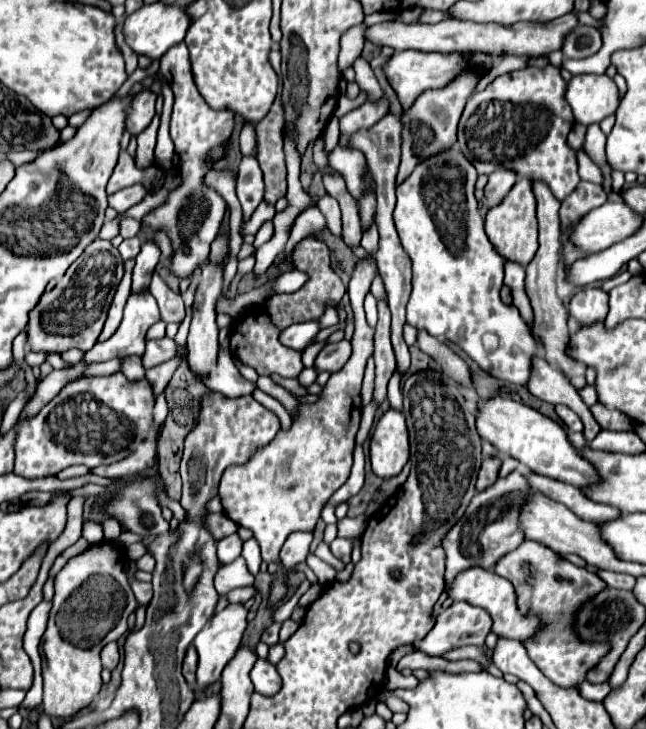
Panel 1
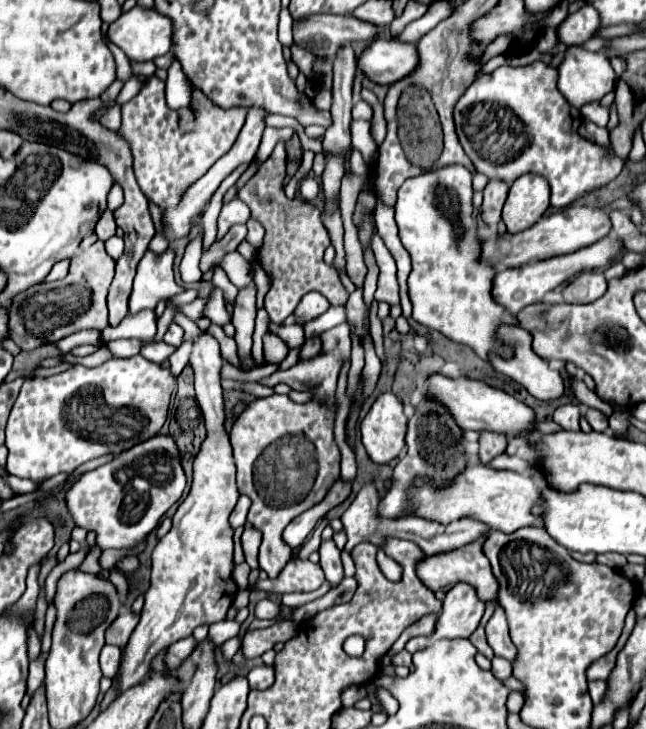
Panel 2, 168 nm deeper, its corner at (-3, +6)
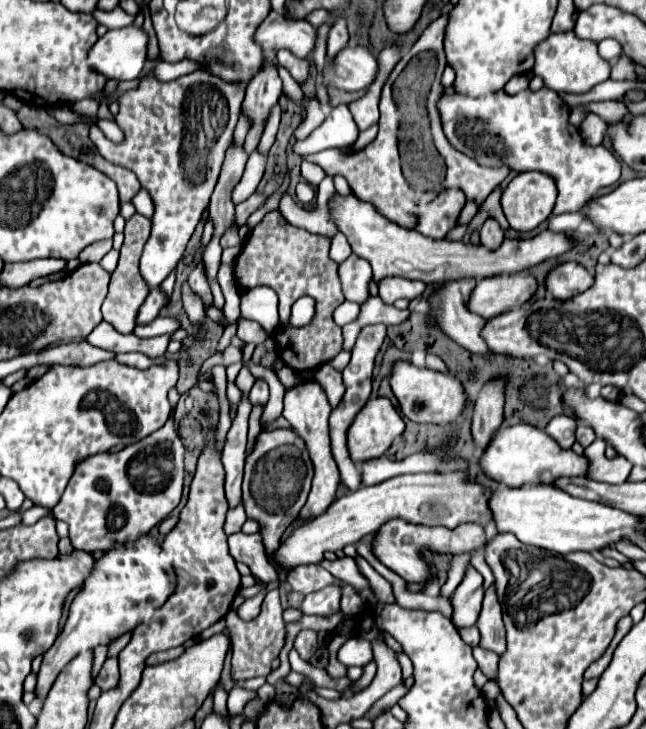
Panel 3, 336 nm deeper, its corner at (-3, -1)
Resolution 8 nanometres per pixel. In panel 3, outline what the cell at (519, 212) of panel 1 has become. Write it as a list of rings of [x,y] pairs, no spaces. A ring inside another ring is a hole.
[[[520,172],[502,192],[502,210],[512,230],[530,232],[554,208],[556,182],[544,172]]]

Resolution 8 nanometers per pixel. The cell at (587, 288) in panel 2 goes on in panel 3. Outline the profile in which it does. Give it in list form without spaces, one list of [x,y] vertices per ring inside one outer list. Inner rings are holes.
[[[576,262],[558,264],[546,274],[546,290],[558,300],[568,300],[574,294],[588,290],[592,282],[594,278],[588,274],[588,270]]]

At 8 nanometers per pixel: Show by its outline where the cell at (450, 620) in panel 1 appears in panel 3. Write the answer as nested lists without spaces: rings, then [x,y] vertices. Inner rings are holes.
[[[468,566],[466,576],[452,598],[454,626],[458,628],[474,626],[482,610],[482,598],[484,598],[484,578],[474,566]]]

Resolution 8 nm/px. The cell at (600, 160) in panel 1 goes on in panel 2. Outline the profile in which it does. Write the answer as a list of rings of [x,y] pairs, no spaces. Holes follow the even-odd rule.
[[[590,103],[590,105],[584,105],[582,107],[582,115],[586,117],[586,119],[590,119],[592,123],[596,123],[598,127],[606,127],[606,123],[608,123],[608,109],[606,107],[602,107],[600,103]]]

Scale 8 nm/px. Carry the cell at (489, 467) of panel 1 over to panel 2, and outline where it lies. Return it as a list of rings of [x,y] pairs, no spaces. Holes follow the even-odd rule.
[[[480,433],[480,463],[488,465],[506,449],[506,437],[498,433]]]

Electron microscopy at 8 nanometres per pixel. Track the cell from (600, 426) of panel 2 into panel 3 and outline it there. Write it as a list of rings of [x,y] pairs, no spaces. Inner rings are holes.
[[[580,424],[580,426],[576,428],[576,442],[582,444],[584,448],[590,446],[590,444],[594,442],[594,432],[592,432],[588,426],[582,426],[582,424]]]

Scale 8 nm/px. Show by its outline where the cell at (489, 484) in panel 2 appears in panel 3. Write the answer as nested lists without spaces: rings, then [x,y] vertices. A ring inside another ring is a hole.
[[[462,472],[450,474],[404,474],[384,480],[374,486],[364,486],[356,492],[336,498],[334,504],[322,516],[296,524],[292,532],[282,540],[280,548],[274,552],[274,564],[280,572],[302,564],[318,564],[324,560],[324,552],[342,550],[346,544],[356,544],[362,536],[376,532],[384,522],[392,518],[402,518],[412,524],[424,526],[446,526],[456,528],[462,522],[486,524],[492,520],[488,508],[488,490],[468,480]]]

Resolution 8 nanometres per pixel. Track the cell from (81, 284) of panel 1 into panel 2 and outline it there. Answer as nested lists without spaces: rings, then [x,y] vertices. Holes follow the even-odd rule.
[[[96,241],[88,249],[78,251],[72,257],[68,275],[62,281],[44,281],[14,297],[10,309],[10,337],[18,343],[18,347],[30,351],[82,329],[102,331],[108,325],[106,297],[114,279],[114,265],[116,261],[106,253],[104,241]]]

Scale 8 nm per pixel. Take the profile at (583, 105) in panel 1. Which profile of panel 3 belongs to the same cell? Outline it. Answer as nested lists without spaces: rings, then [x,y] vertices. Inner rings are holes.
[[[574,30],[568,32],[550,32],[538,48],[534,48],[534,68],[532,72],[544,80],[544,86],[548,86],[554,92],[574,92],[574,94],[584,94],[592,86],[608,80],[610,76],[610,64],[598,54],[598,44],[592,40],[578,40],[574,36]]]

